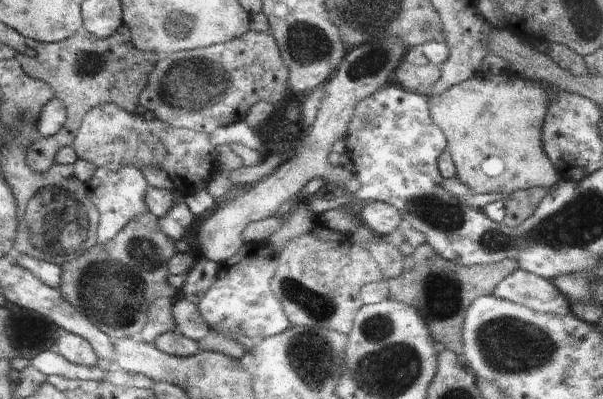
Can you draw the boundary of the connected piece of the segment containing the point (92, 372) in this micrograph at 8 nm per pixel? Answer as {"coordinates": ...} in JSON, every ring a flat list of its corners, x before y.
{"coordinates":[[43,351,41,355,37,355,35,359,31,359,31,365,35,369,39,369,45,375,61,375,67,379,93,379,93,381,101,381,105,377,105,373,97,367,81,367,69,363,65,357,61,357,59,353,53,351]]}

